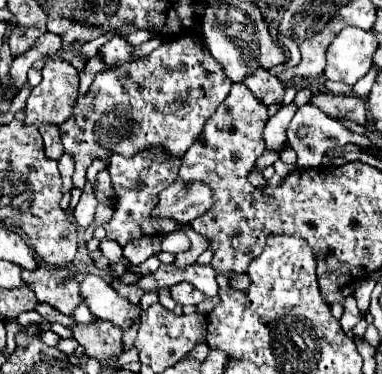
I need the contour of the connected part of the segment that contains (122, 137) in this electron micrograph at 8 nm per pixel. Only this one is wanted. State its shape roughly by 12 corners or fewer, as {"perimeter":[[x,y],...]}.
{"perimeter":[[190,36],[96,74],[60,124],[92,160],[184,156],[232,82]]}

